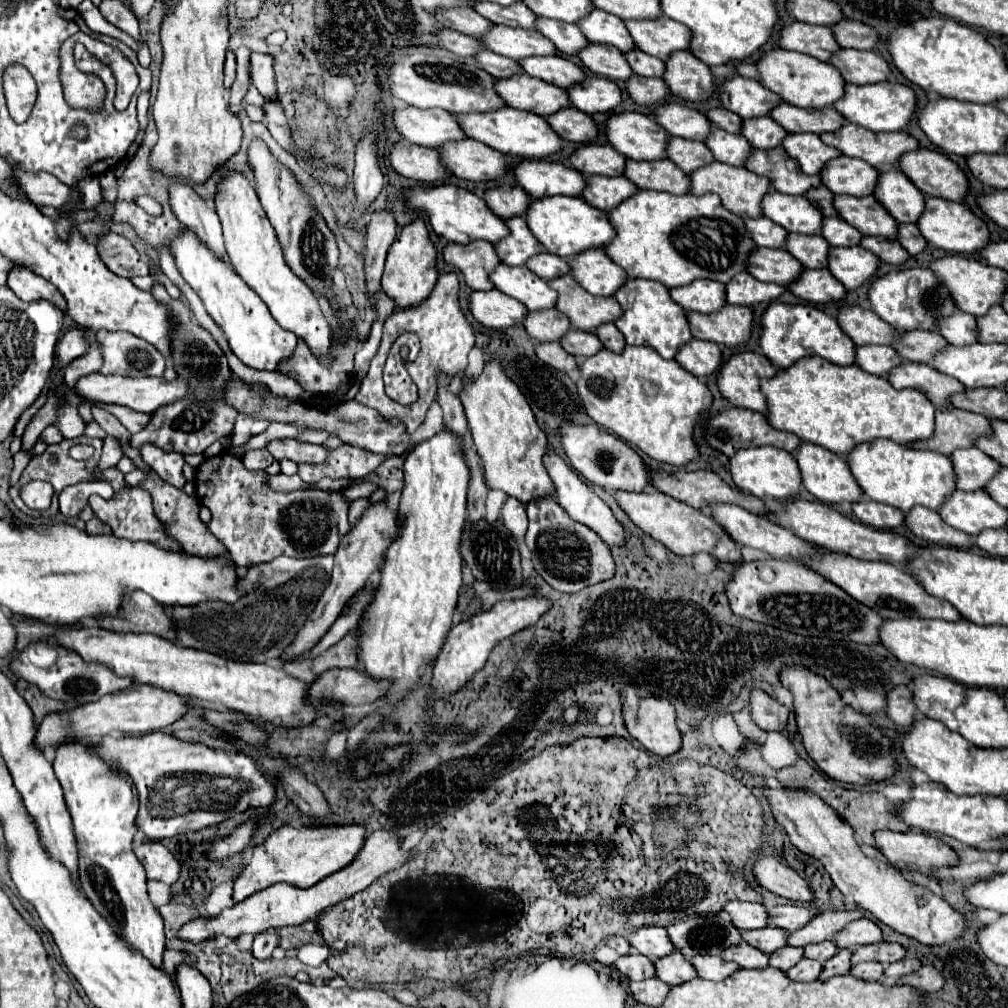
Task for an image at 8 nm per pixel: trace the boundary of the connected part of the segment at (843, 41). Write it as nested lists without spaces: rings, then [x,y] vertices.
[[[841,20],[833,26],[835,38],[843,48],[857,48],[857,50],[873,50],[879,44],[879,34],[873,26],[855,22],[855,20]]]

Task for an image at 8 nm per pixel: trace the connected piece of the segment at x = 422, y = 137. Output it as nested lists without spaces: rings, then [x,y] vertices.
[[[399,108],[395,110],[395,126],[405,140],[437,150],[443,142],[467,138],[463,128],[459,128],[457,116],[439,108]]]

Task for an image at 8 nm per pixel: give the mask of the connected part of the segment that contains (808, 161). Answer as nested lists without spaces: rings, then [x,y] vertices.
[[[789,134],[783,140],[783,148],[791,158],[799,160],[801,170],[807,174],[821,174],[823,164],[841,156],[837,148],[823,144],[817,134]]]

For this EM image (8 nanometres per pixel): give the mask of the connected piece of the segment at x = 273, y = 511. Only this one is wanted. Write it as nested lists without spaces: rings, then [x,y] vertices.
[[[237,416],[231,448],[205,460],[195,476],[197,496],[213,514],[207,524],[209,530],[227,546],[235,564],[243,570],[259,562],[271,562],[277,556],[311,558],[333,554],[341,540],[329,508],[329,492],[295,490],[279,494],[265,484],[265,472],[251,472],[243,465],[243,445],[253,434],[265,432],[269,424],[269,420],[259,416]]]

